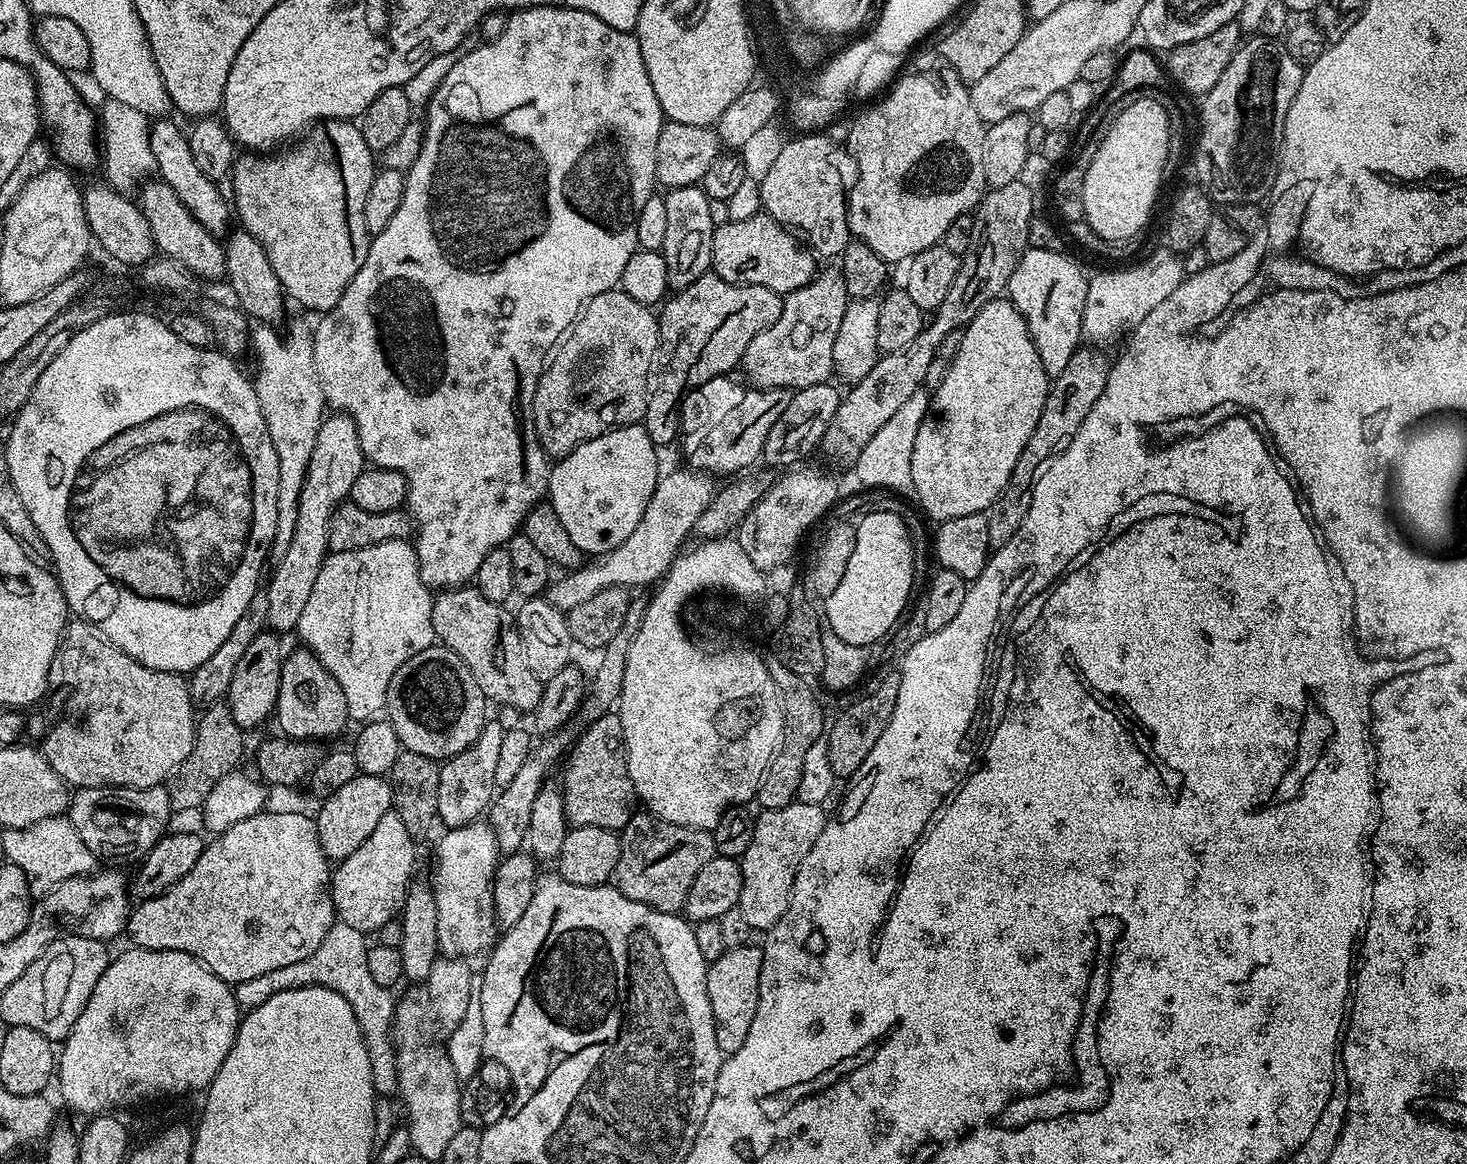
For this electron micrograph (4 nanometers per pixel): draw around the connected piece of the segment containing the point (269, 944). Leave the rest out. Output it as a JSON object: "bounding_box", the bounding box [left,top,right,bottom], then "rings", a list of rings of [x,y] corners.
{"bounding_box":[127,810,337,985],"rings":[[[265,810],[254,814],[250,818],[244,818],[242,822],[236,822],[215,838],[207,841],[202,858],[194,862],[194,870],[182,878],[174,886],[170,886],[162,894],[158,894],[149,900],[139,901],[129,911],[127,935],[132,935],[131,943],[138,948],[149,948],[150,950],[178,950],[190,954],[196,960],[202,961],[209,970],[218,974],[230,985],[241,984],[250,978],[258,978],[258,974],[270,974],[270,970],[279,970],[281,966],[291,966],[294,962],[302,962],[302,958],[310,958],[322,938],[326,938],[326,930],[337,923],[336,907],[332,901],[332,868],[328,856],[322,850],[318,842],[318,830],[316,821],[311,815],[303,816],[300,812],[271,812]]]}

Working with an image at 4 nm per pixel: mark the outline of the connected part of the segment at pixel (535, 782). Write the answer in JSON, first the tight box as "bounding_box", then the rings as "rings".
{"bounding_box":[490,726,574,853],"rings":[[[565,726],[543,737],[533,747],[531,754],[526,758],[526,762],[522,762],[518,775],[493,799],[490,805],[490,823],[496,835],[496,845],[499,846],[501,853],[515,852],[525,843],[526,833],[530,826],[530,810],[534,807],[534,798],[538,798],[540,789],[549,779],[548,771],[555,766],[559,758],[561,761],[565,752],[573,743],[574,732],[571,732],[570,729],[571,727]]]}

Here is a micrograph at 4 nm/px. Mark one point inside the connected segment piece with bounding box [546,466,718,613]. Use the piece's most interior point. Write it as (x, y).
(680, 498)

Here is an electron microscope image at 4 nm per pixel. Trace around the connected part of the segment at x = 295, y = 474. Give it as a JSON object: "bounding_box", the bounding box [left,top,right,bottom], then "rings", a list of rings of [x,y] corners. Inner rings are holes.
{"bounding_box":[250,323,326,558],"rings":[[[257,323],[251,329],[250,344],[254,352],[256,348],[254,387],[258,406],[262,406],[262,418],[266,418],[266,430],[270,434],[274,454],[278,454],[278,522],[271,551],[271,555],[278,558],[286,554],[286,546],[290,546],[290,538],[294,538],[294,525],[298,522],[298,494],[302,494],[302,482],[306,482],[310,454],[314,454],[320,421],[326,415],[326,401],[314,366],[311,335],[296,328],[289,336],[279,336],[276,330]]]}

